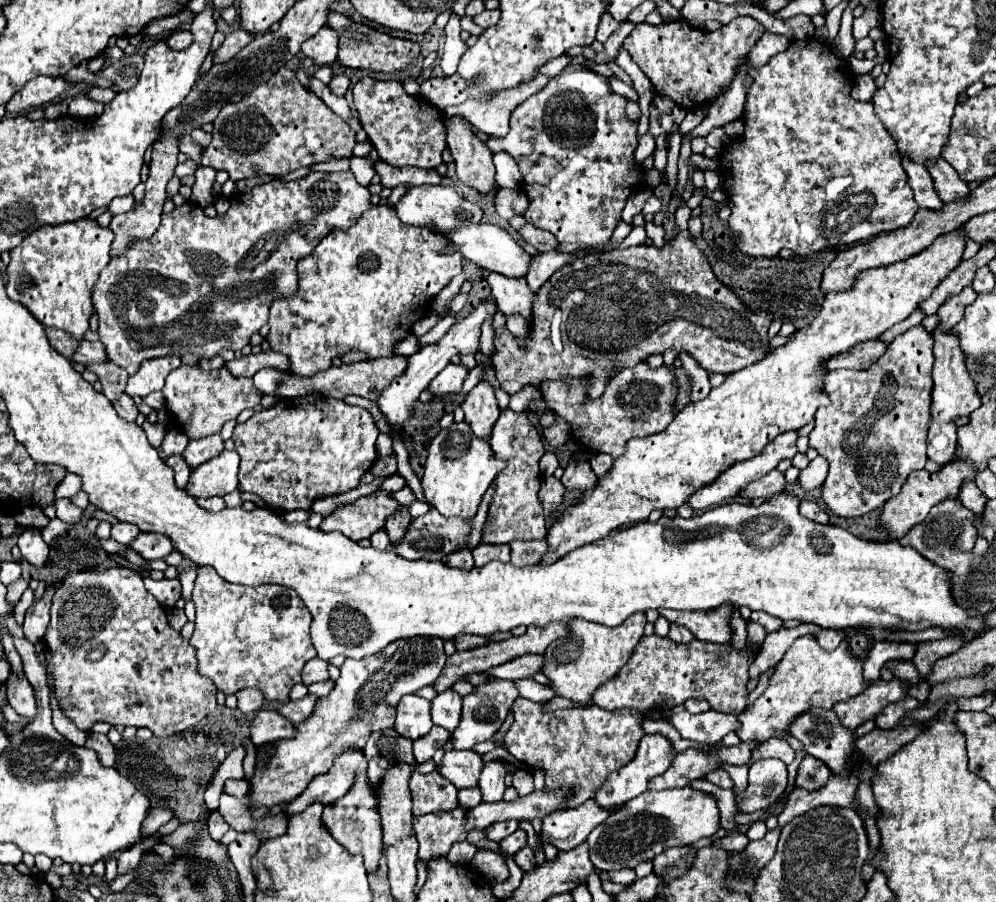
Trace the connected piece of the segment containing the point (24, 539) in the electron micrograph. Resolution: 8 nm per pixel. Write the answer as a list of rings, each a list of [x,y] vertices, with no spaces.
[[[22,529],[18,533],[18,547],[22,551],[22,557],[34,567],[42,569],[46,565],[48,545],[42,541],[42,535],[38,529]]]

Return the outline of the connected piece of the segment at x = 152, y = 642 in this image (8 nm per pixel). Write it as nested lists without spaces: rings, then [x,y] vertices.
[[[112,567],[112,569],[104,569],[104,571],[96,571],[86,583],[82,583],[82,573],[70,575],[54,593],[52,599],[52,607],[50,607],[50,623],[48,629],[44,633],[44,657],[46,657],[46,667],[48,673],[52,675],[54,681],[54,695],[58,699],[60,709],[66,713],[66,717],[80,729],[80,731],[90,731],[90,727],[98,721],[106,721],[110,725],[124,725],[124,727],[148,727],[154,737],[168,737],[168,735],[176,735],[182,733],[190,727],[194,727],[196,723],[200,723],[208,713],[212,713],[216,709],[216,685],[212,685],[212,681],[208,681],[208,677],[200,675],[198,671],[198,659],[196,659],[196,649],[192,649],[192,645],[180,637],[180,631],[172,629],[166,617],[166,611],[162,609],[162,605],[154,599],[152,593],[146,591],[144,583],[142,583],[142,575],[134,569],[128,567]]]

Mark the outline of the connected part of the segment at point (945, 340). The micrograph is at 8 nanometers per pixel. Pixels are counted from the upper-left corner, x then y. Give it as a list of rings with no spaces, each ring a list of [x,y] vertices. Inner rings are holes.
[[[964,287],[960,295],[950,297],[940,309],[938,309],[938,317],[940,323],[936,325],[932,337],[934,337],[934,369],[932,369],[932,379],[934,379],[934,391],[932,391],[932,421],[930,421],[930,429],[928,429],[928,459],[946,465],[958,459],[956,455],[956,447],[958,447],[958,437],[956,437],[956,425],[954,425],[954,417],[960,415],[970,415],[974,409],[980,407],[980,397],[976,393],[976,385],[970,379],[966,365],[964,365],[964,353],[960,349],[960,341],[956,337],[956,333],[952,333],[952,327],[960,321],[960,317],[964,315],[964,307],[970,305],[976,299],[976,291],[972,287]]]

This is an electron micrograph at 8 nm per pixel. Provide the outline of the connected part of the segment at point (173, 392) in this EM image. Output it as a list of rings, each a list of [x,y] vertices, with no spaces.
[[[180,365],[166,377],[162,395],[166,399],[170,421],[180,427],[188,439],[202,439],[220,433],[226,421],[236,419],[244,409],[254,409],[264,397],[264,393],[254,387],[252,379],[234,377],[226,365],[212,371],[204,371],[200,365]]]

